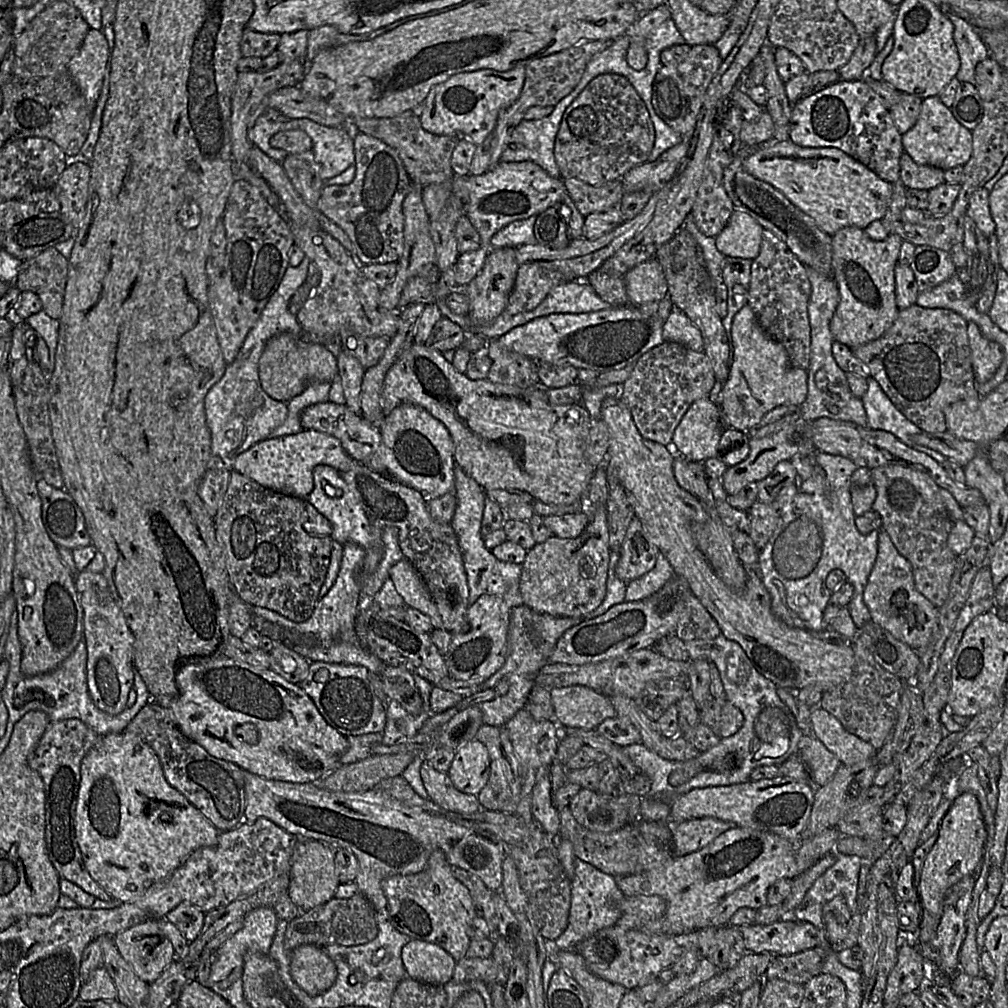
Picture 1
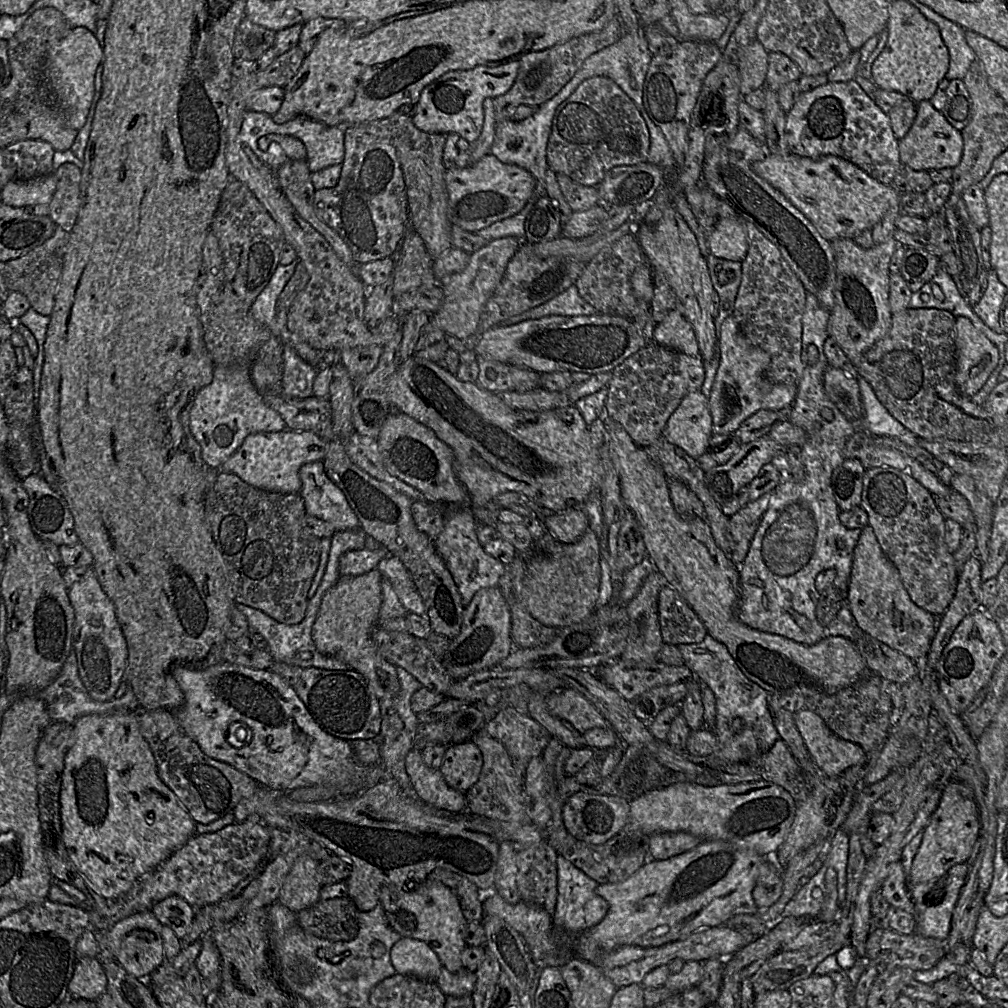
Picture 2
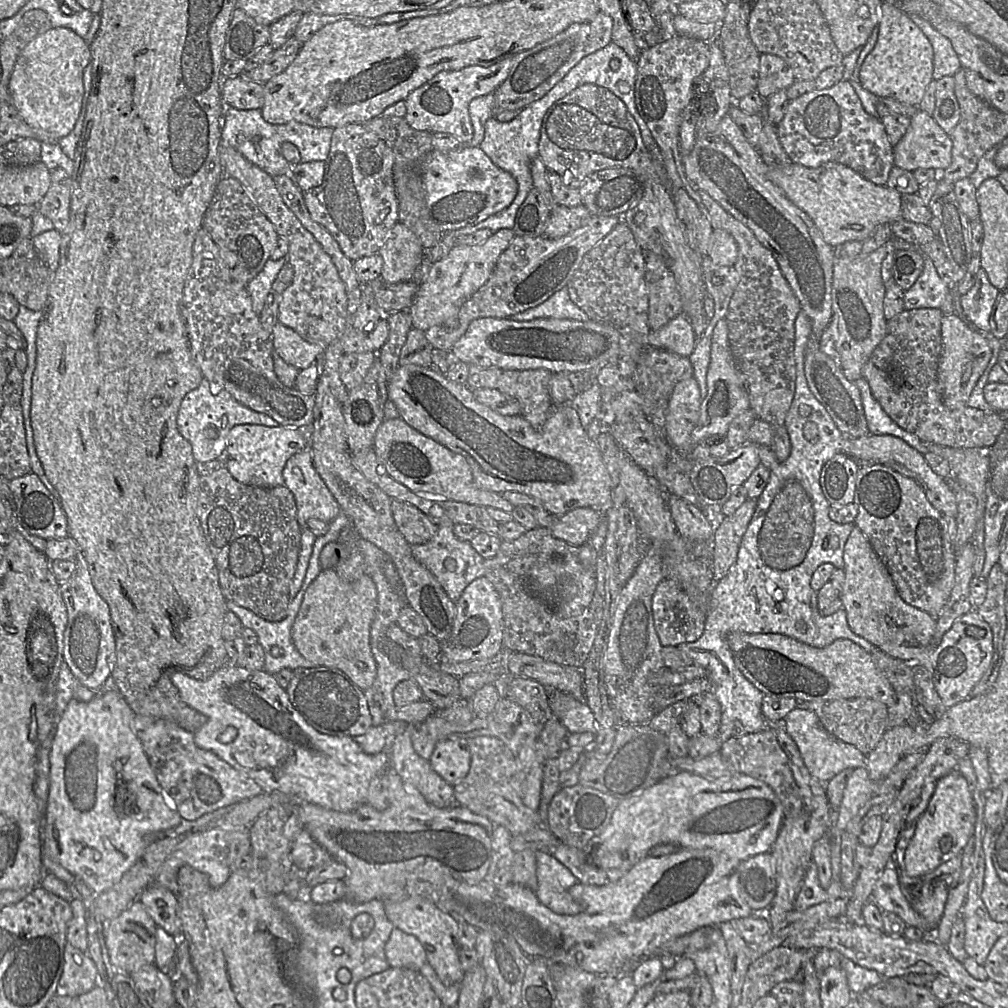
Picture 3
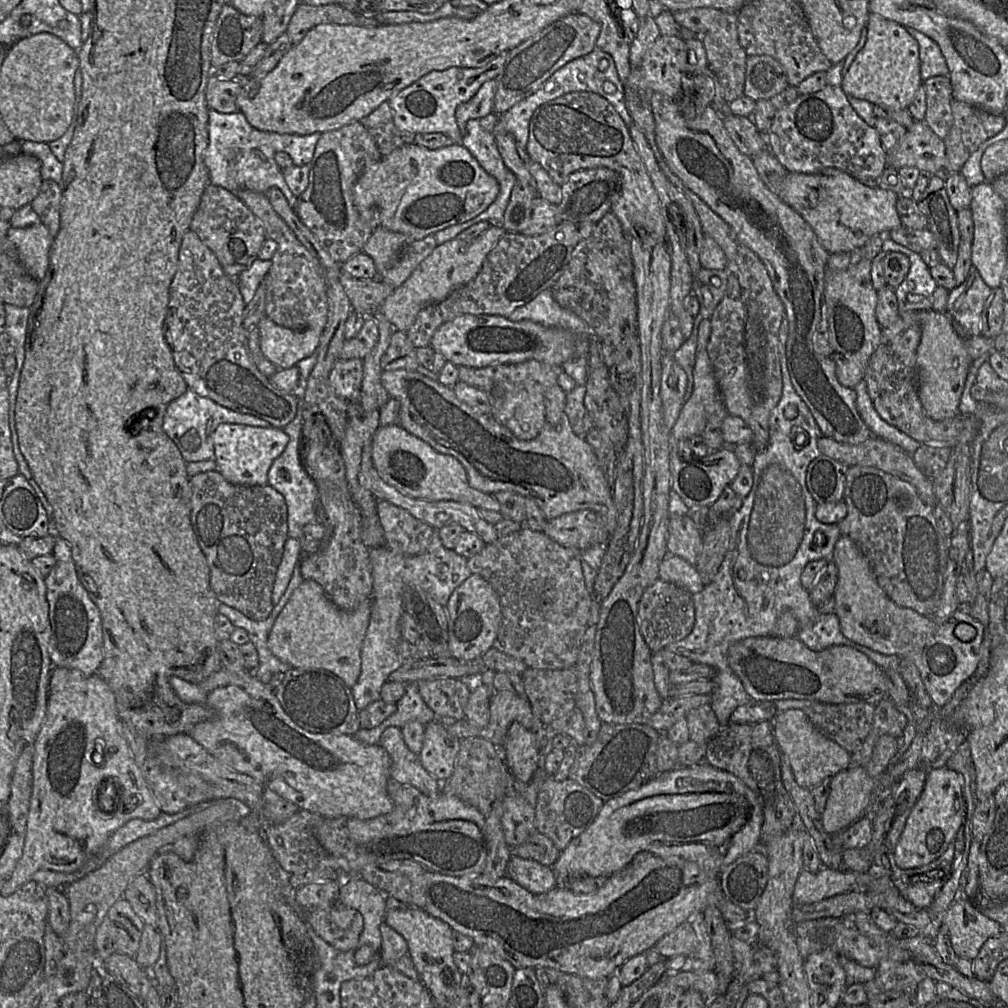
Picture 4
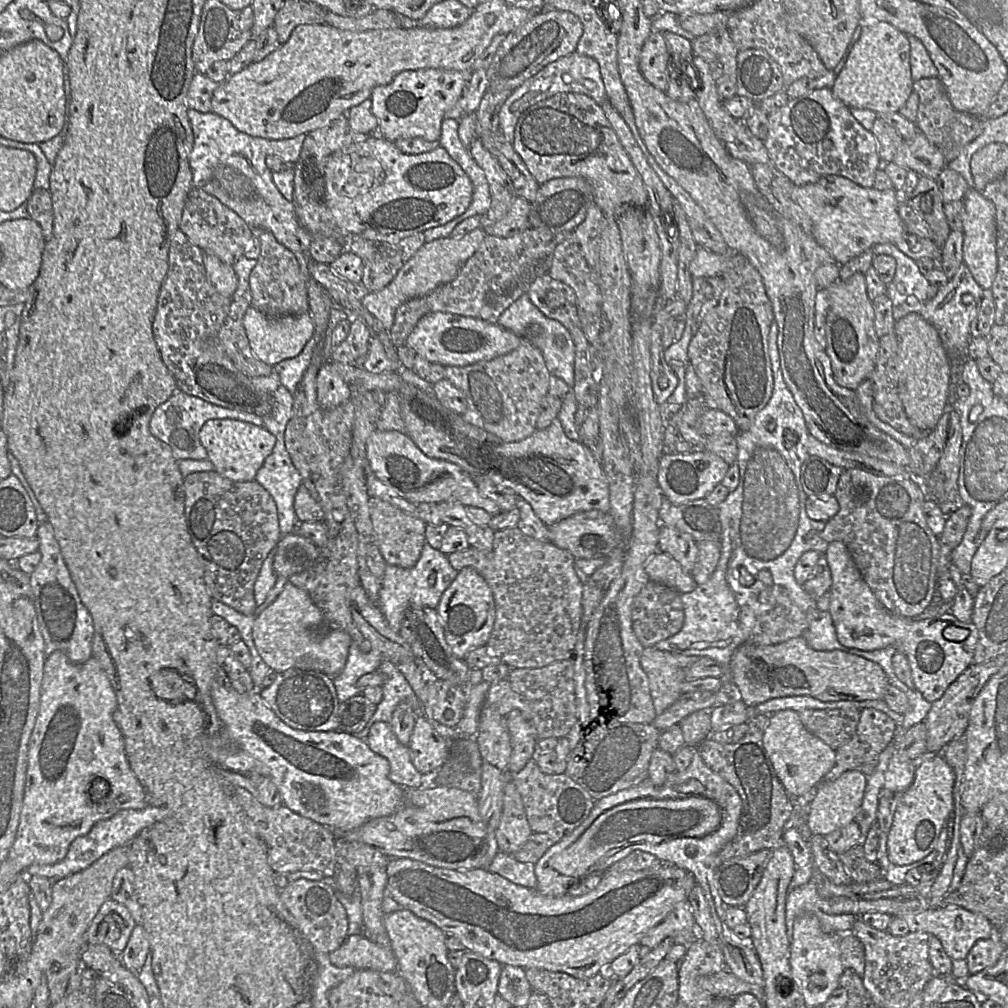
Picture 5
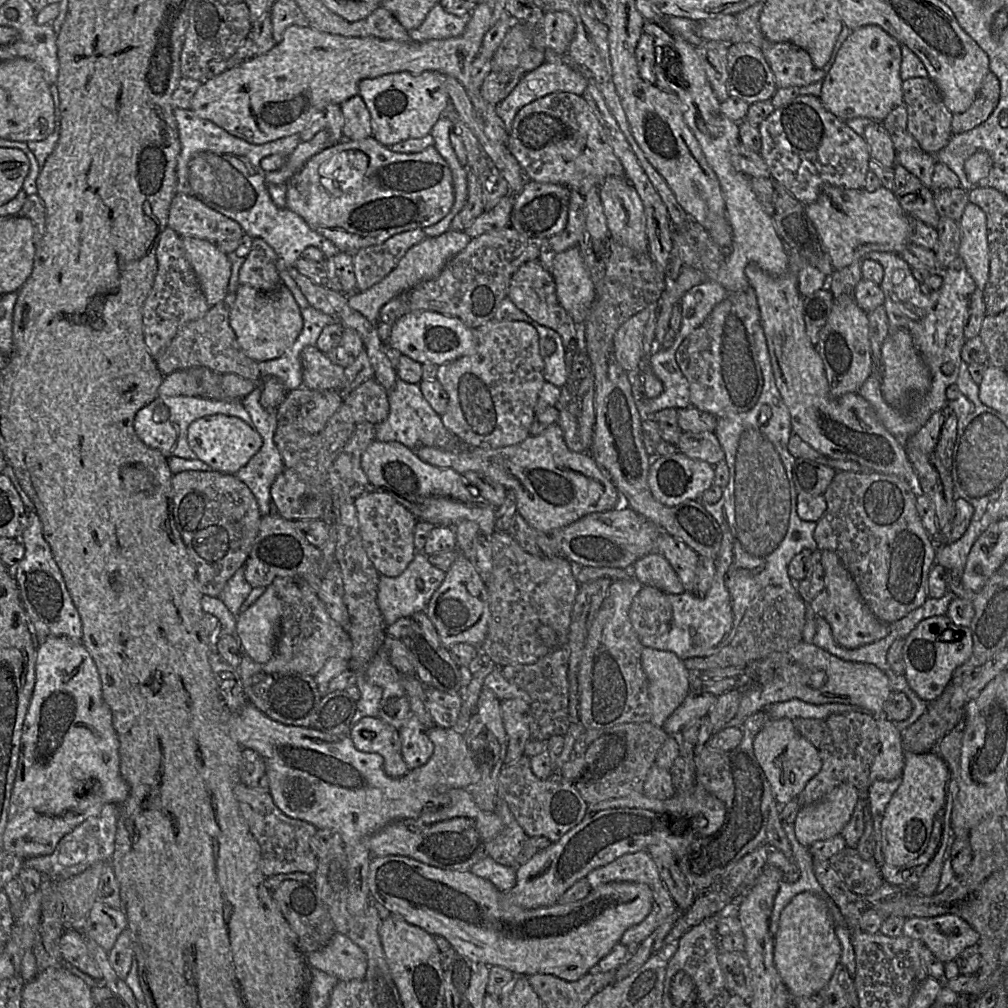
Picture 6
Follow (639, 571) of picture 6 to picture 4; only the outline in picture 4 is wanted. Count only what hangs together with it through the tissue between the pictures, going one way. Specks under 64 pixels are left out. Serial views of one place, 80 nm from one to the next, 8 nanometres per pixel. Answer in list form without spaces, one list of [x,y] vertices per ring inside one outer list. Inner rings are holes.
[[[667,555],[661,561],[659,580],[672,583],[692,595],[701,592],[705,587],[695,565],[675,555]]]

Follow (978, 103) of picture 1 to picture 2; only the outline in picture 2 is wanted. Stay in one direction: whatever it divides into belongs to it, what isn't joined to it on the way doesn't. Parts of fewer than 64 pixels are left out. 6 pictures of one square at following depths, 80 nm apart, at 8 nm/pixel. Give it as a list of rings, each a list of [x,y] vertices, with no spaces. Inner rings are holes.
[[[961,79],[950,80],[946,94],[947,101],[941,112],[954,128],[961,131],[970,123],[974,114],[970,94]]]

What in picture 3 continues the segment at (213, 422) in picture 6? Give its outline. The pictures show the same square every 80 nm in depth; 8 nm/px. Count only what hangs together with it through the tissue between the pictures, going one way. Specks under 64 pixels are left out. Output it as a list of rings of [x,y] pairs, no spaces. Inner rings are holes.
[[[236,425],[227,436],[227,445],[219,458],[218,469],[225,468],[238,482],[252,487],[284,485],[283,469],[294,454],[308,450],[309,433],[305,429]]]

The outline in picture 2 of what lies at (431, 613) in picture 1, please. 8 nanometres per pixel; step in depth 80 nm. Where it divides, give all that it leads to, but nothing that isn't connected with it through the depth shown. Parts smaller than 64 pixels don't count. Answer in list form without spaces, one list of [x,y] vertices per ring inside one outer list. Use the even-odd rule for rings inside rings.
[[[389,555],[383,558],[377,570],[391,582],[398,598],[408,612],[424,615],[425,605],[417,587],[402,561]]]

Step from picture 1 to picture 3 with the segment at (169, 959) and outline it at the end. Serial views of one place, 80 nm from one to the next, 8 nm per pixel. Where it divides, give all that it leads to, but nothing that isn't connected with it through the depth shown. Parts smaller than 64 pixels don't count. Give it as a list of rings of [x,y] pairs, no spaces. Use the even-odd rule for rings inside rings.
[[[138,900],[129,905],[117,917],[107,921],[105,943],[113,966],[119,971],[130,974],[144,965],[154,964],[156,930],[155,921]]]

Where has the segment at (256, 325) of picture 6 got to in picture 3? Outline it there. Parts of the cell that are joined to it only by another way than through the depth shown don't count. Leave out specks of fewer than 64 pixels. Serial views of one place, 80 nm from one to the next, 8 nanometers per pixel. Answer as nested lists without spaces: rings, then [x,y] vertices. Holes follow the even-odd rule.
[[[276,323],[272,330],[274,354],[299,370],[319,360],[325,347],[304,340],[294,330]]]

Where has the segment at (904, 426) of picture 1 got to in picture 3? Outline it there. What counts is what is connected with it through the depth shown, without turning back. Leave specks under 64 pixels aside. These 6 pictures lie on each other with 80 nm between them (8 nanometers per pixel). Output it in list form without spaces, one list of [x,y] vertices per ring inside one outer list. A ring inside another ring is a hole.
[[[862,376],[856,381],[860,390],[867,426],[872,435],[891,435],[902,439],[923,455],[929,452],[924,442],[916,435],[904,430],[885,412],[872,394],[867,379]]]

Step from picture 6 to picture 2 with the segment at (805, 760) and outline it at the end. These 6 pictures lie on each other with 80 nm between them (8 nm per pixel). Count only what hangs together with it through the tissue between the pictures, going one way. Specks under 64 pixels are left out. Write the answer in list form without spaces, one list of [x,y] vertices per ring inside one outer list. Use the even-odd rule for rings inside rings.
[[[802,709],[794,713],[794,722],[811,758],[826,778],[836,779],[848,768],[866,761],[867,753],[861,746],[835,735],[816,713]]]

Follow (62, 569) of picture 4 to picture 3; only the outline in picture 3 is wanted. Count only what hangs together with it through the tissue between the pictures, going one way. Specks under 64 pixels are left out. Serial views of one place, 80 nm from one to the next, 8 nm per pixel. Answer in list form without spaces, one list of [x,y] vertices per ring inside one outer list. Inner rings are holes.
[[[81,553],[75,560],[76,569],[72,577],[60,583],[63,602],[67,611],[67,624],[64,630],[63,658],[77,681],[86,688],[99,691],[111,676],[112,665],[115,657],[115,636],[111,623],[110,611],[107,603],[95,590],[91,576]]]

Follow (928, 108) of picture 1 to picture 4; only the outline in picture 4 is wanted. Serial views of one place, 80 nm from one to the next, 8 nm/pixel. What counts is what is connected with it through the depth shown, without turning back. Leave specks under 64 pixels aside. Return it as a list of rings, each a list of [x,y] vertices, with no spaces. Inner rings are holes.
[[[922,120],[914,121],[889,154],[889,166],[896,169],[915,167],[930,175],[943,174],[946,166],[946,146]]]

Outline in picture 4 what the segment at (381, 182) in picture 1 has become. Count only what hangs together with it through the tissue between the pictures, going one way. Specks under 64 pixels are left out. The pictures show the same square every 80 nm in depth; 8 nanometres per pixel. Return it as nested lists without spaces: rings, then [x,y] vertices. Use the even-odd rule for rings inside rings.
[[[359,122],[347,124],[341,128],[321,133],[316,144],[309,168],[307,187],[294,203],[295,210],[302,223],[314,234],[333,260],[342,264],[352,256],[363,251],[373,232],[378,228],[373,211],[359,211],[353,200],[354,183],[367,163],[383,158],[378,145],[370,135],[369,129]]]

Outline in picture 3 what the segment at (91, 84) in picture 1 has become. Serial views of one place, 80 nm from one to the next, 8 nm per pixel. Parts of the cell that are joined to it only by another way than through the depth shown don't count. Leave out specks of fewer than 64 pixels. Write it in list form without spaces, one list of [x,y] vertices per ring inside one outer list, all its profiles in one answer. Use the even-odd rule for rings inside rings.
[[[52,28],[33,38],[21,51],[8,83],[19,115],[32,127],[56,137],[69,134],[81,113],[83,73],[90,61],[89,43],[69,28]]]

